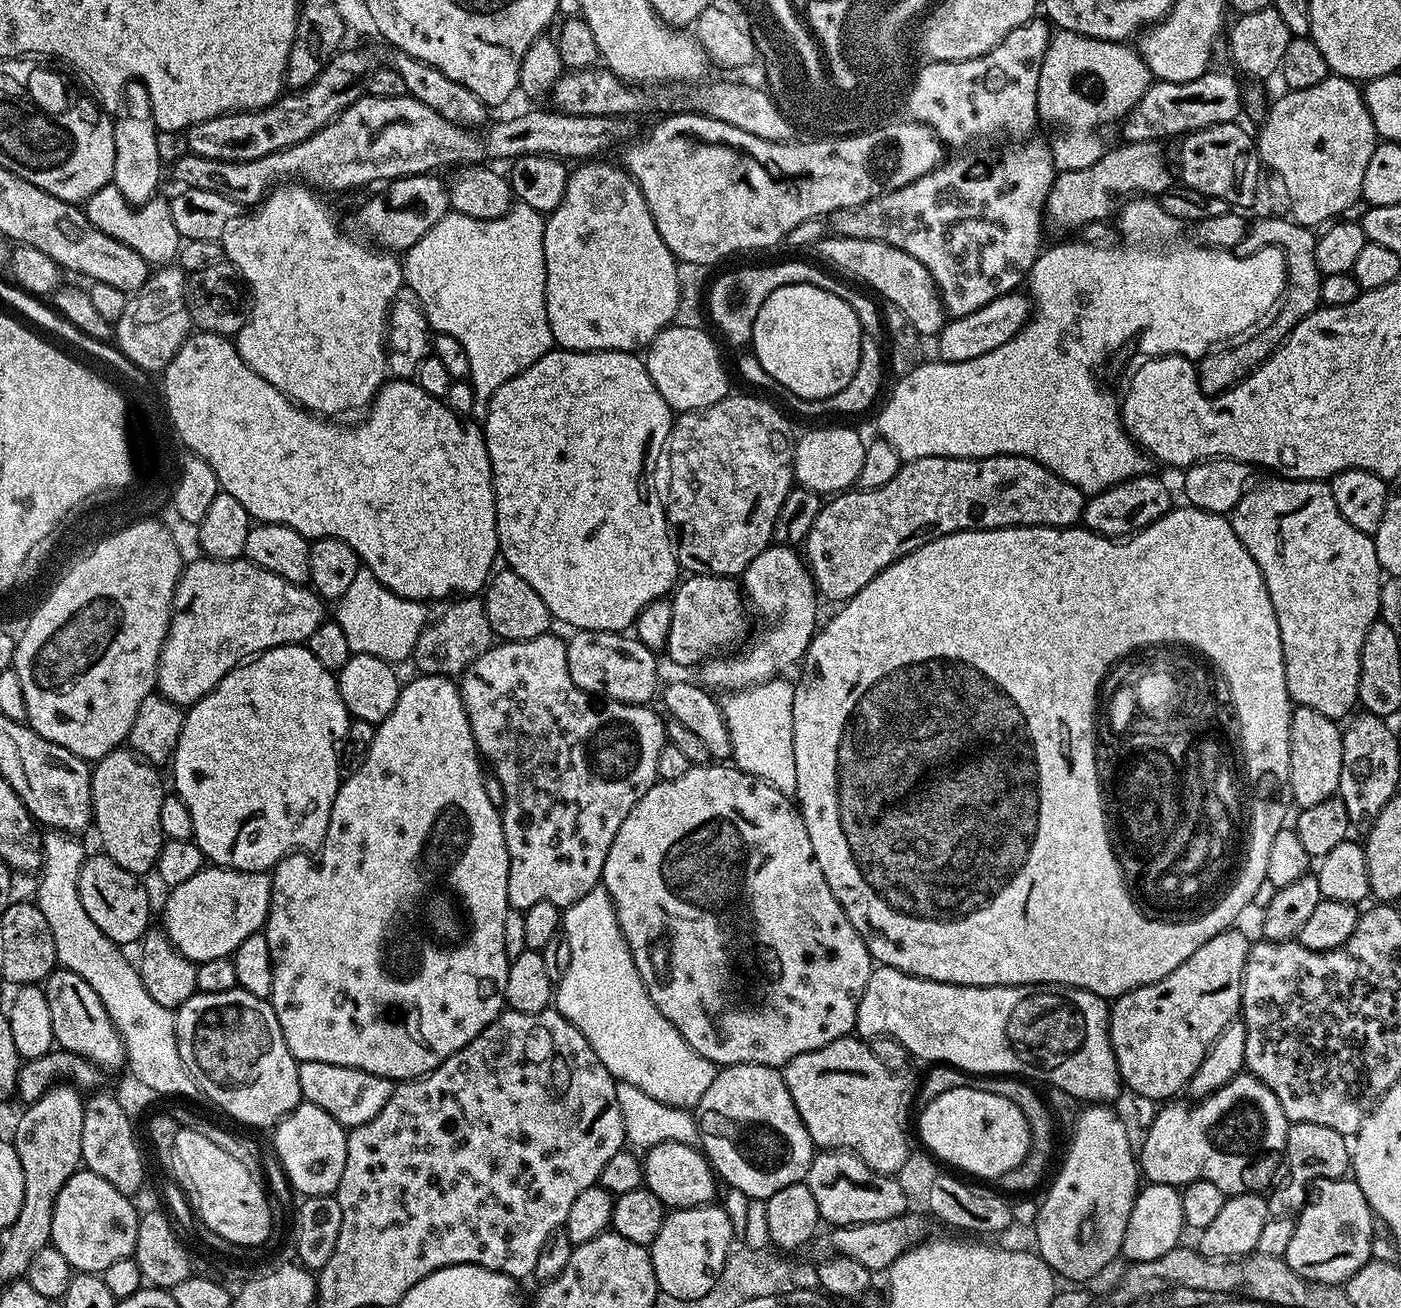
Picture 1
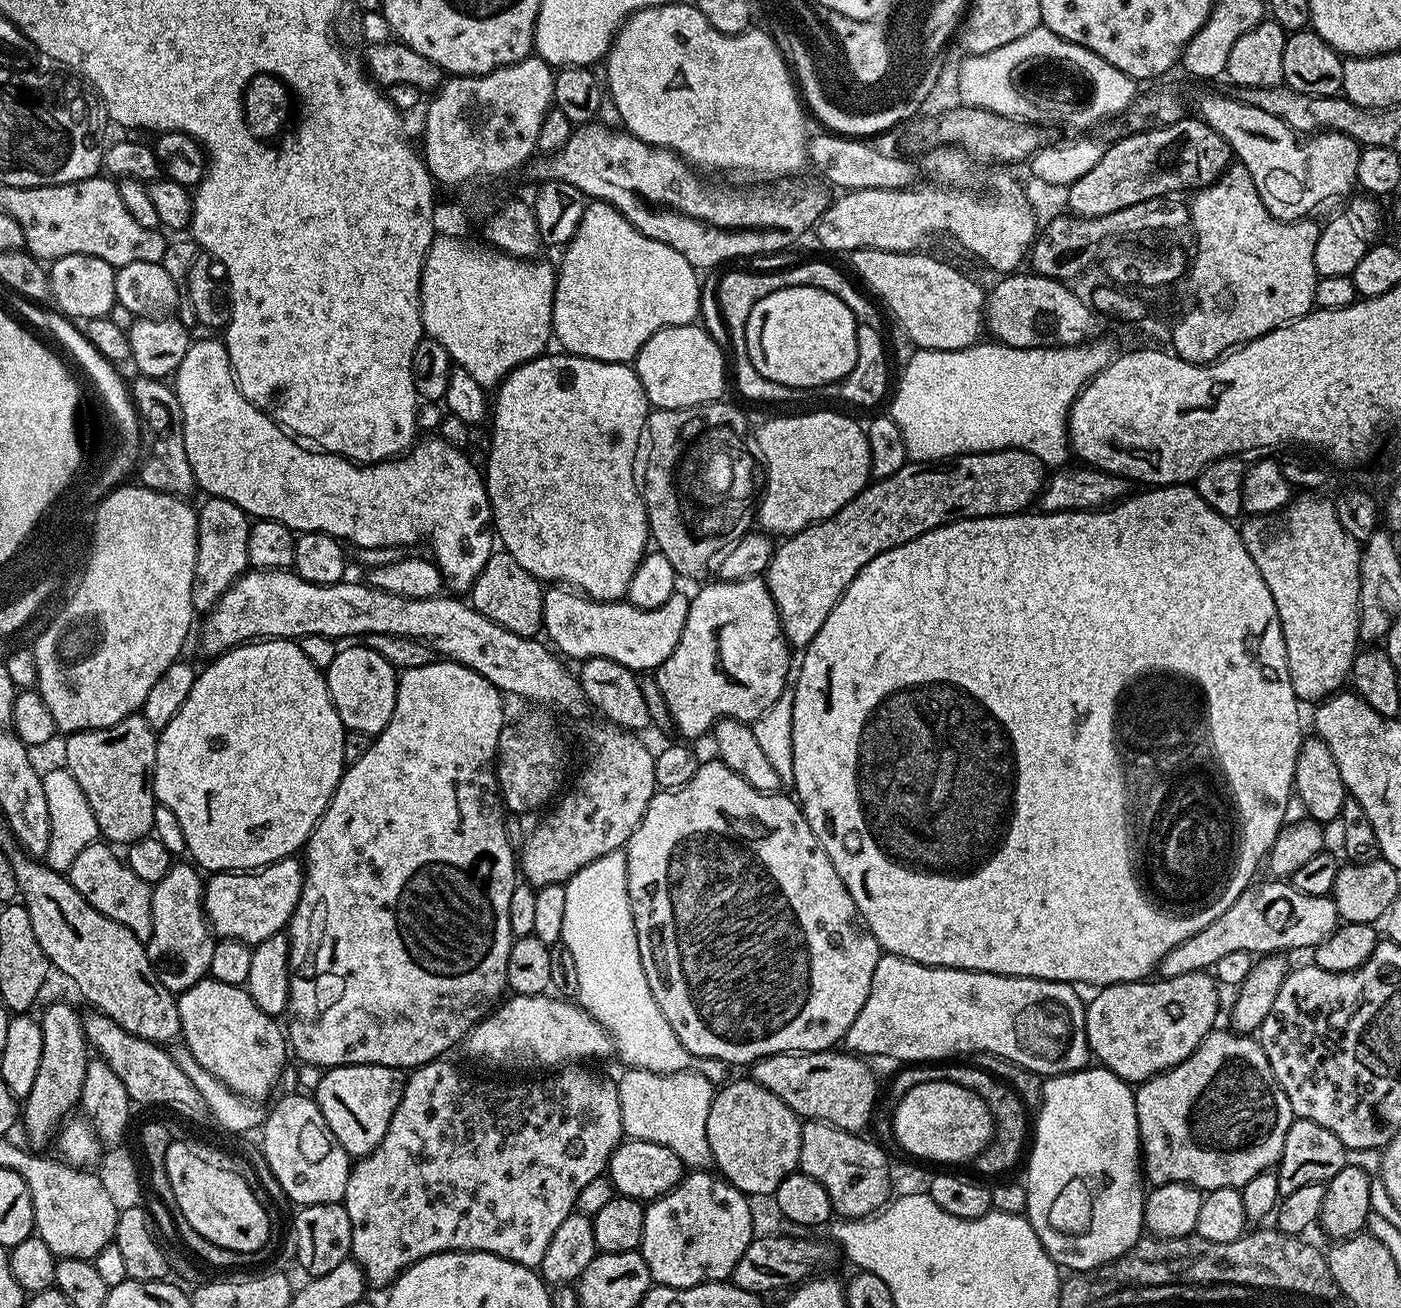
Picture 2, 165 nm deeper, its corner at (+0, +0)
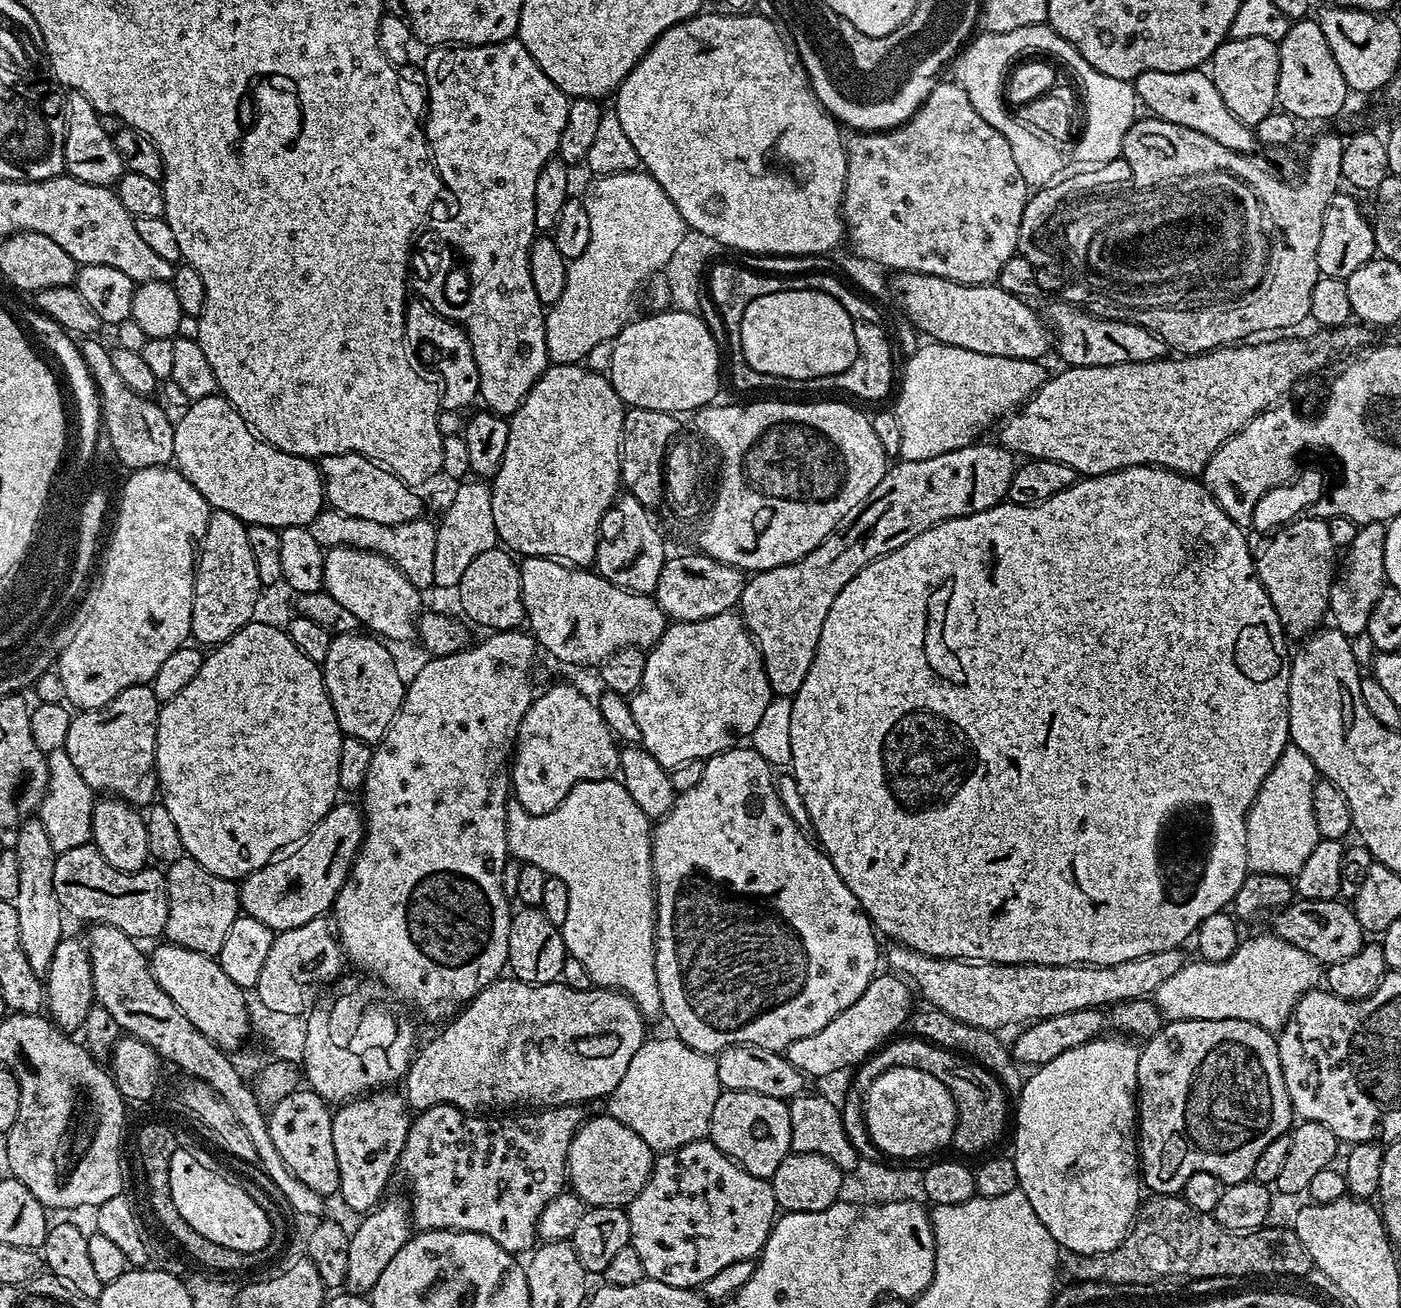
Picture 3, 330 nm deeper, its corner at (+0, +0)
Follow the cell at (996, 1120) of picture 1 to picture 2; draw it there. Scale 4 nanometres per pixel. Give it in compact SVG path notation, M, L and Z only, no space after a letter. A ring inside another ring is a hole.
M931 1080L914 1086L895 1101L892 1132L896 1140L920 1162L933 1160L940 1166L956 1166L963 1160L975 1161L977 1154L992 1141L992 1115L982 1098L954 1082Z

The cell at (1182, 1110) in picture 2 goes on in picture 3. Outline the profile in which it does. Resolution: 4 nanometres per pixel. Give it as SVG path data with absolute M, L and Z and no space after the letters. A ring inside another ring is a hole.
M1174 1020L1165 1023L1140 1048L1136 1091L1142 1184L1149 1193L1162 1196L1183 1193L1186 1178L1199 1172L1214 1174L1226 1186L1249 1179L1258 1154L1274 1138L1285 1135L1294 1120L1282 1078L1276 1036L1254 1022Z

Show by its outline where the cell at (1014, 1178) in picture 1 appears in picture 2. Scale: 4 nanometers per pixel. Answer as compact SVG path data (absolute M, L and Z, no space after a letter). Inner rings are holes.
M916 1062L911 1066L901 1068L904 1069L888 1084L889 1101L895 1102L899 1100L911 1088L918 1086L922 1082L945 1080L946 1082L954 1082L958 1086L978 1094L978 1098L982 1098L986 1102L986 1106L992 1115L994 1135L992 1141L977 1154L974 1161L974 1167L981 1172L981 1174L979 1173L981 1177L1003 1177L1005 1174L1008 1174L1003 1174L1003 1172L1010 1171L1019 1160L1021 1163L1022 1157L1026 1152L1026 1145L1030 1140L1030 1112L1029 1109L1024 1107L1024 1103L1020 1101L1020 1095L1010 1085L991 1076L986 1070L977 1068L975 1063L972 1062Z

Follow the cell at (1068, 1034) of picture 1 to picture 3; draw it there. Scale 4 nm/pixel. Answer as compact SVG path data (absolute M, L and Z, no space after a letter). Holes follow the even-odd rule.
M895 974L887 975L876 975L870 982L870 986L862 990L862 998L858 998L854 1006L846 1006L846 1010L842 1010L842 1014L838 1014L834 1022L822 1026L818 1034L810 1034L810 1038L795 1040L786 1050L788 1061L799 1072L803 1072L805 1077L832 1076L843 1068L855 1069L876 1049L893 1039L903 1029L900 1027L903 1024L905 1027L913 1015L914 992L907 980Z

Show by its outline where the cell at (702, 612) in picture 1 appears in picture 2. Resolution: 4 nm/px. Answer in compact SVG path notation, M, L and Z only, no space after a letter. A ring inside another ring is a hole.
M552 586L544 594L543 631L546 636L548 632L547 639L557 653L573 656L576 662L610 658L610 662L618 662L634 673L648 674L660 668L662 662L674 654L674 646L678 646L686 626L688 601L689 597L678 590L666 598L662 606L639 608L627 602L593 600L579 591Z

